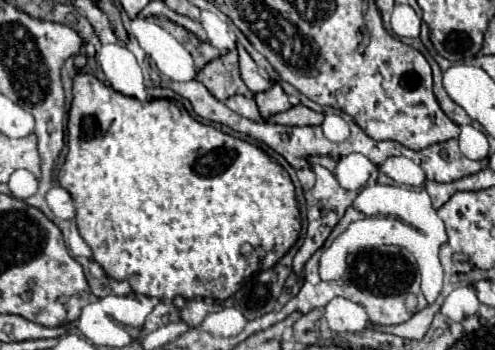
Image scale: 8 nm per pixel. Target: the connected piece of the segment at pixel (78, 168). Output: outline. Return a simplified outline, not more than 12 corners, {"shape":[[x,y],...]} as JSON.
{"shape":[[72,78],[92,258],[234,296],[298,240],[288,172],[170,100]]}

